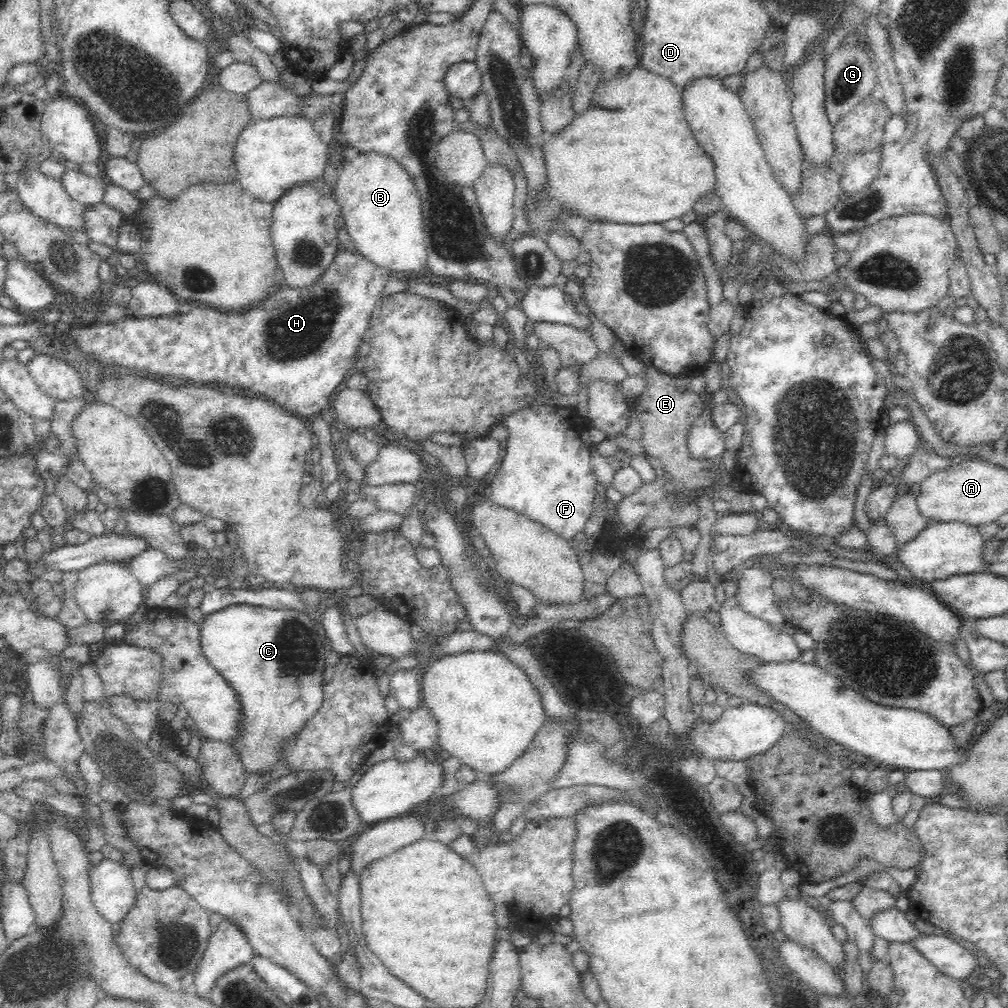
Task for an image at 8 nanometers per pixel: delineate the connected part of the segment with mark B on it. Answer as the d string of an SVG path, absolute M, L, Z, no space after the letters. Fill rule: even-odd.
M348 148L346 162L338 172L334 189L335 200L341 207L344 227L357 250L380 267L386 267L401 278L412 278L427 267L426 246L423 240L423 214L418 187L408 169L399 160L383 152L362 152Z

